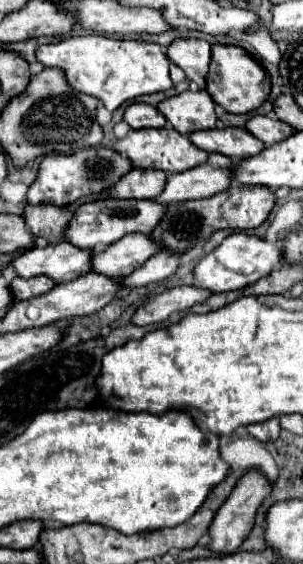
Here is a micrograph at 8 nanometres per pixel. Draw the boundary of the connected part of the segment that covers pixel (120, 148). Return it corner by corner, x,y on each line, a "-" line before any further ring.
163,127
163,129
139,129
139,131
129,131
123,139
117,139
113,143
113,151
127,155
133,167
141,169
159,169
165,173
175,173
175,169
191,169
191,165
197,165
207,157
205,151
195,147
185,135
175,133
173,127

